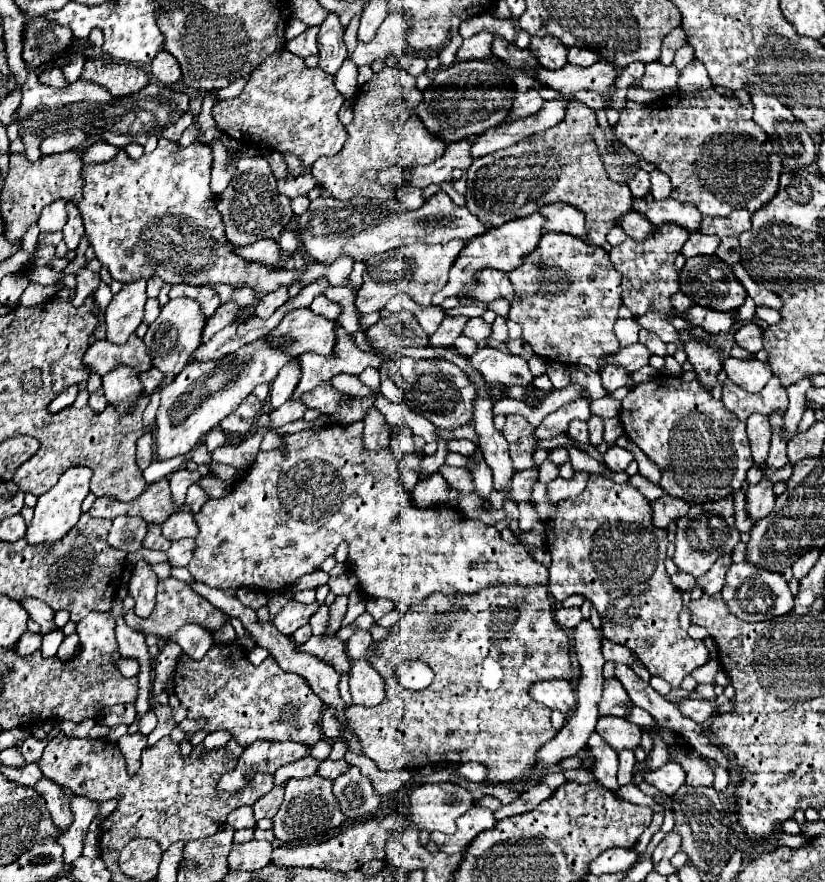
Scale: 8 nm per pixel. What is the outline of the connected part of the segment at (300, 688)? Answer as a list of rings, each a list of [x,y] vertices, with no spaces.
[[[236,643],[214,645],[200,661],[182,657],[174,671],[174,693],[180,705],[190,711],[188,719],[204,719],[204,733],[228,731],[238,745],[248,747],[256,739],[298,741],[316,745],[322,739],[320,717],[324,703],[306,687],[300,675],[282,671],[274,657],[254,667]]]

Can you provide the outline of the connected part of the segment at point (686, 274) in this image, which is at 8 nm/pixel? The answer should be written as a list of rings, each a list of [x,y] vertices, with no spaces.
[[[700,255],[688,259],[680,271],[680,289],[686,291],[686,295],[690,295],[690,299],[694,299],[696,305],[710,307],[716,311],[738,309],[746,297],[746,289],[742,287],[742,283],[738,283],[734,271],[726,263],[722,263],[722,259],[718,259],[716,255]]]

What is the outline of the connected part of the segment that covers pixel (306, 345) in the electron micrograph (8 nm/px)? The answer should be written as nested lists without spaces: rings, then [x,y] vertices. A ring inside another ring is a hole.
[[[294,309],[270,331],[270,341],[284,345],[292,357],[300,357],[304,351],[334,355],[336,329],[338,321],[316,315],[312,309]]]

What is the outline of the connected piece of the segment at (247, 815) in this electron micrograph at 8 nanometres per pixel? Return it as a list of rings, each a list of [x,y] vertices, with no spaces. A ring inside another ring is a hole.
[[[242,806],[234,809],[228,819],[226,819],[226,825],[230,825],[232,829],[246,829],[246,827],[254,827],[256,821],[254,821],[254,815],[252,815],[251,806]]]

